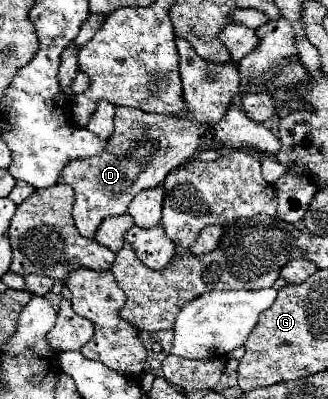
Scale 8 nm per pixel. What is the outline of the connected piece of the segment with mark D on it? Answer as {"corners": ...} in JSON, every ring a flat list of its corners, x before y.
{"corners":[[177,37,175,43,179,51,183,97,189,105,189,115,179,119,169,115,143,113,133,107,117,107,115,129,107,139,107,147,95,157,71,159,57,179,57,183,67,183,73,187,73,221,77,231,87,239,93,239,105,217,127,213,131,199,139,191,161,185,169,171,189,161,209,131,209,125,225,113,231,99,239,93,239,73,233,63,213,65,201,61,189,41]]}

